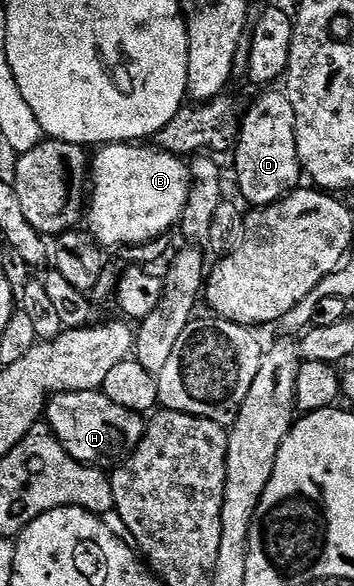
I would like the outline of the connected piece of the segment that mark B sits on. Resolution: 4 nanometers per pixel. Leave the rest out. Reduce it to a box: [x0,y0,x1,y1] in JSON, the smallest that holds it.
[88,143,189,250]

